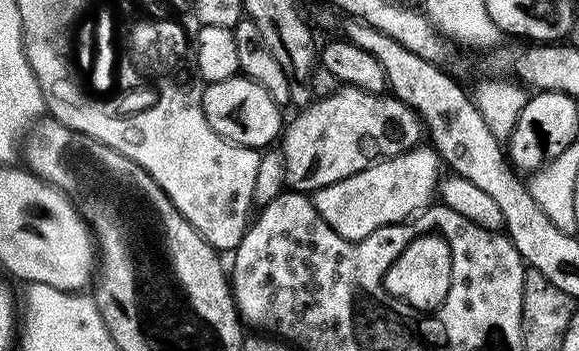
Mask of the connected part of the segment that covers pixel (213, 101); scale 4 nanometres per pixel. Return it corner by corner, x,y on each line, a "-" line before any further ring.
238,75
231,79
223,79
222,81
208,82
200,90
201,94
201,116
207,119
207,123
220,135
223,139
227,139
236,145
242,145
248,149
264,150
271,141
276,142
283,133
283,120
281,121
282,106
275,103
275,99
271,99
271,95
267,95
267,91
263,91
263,87
259,87
259,83
255,83
250,77

